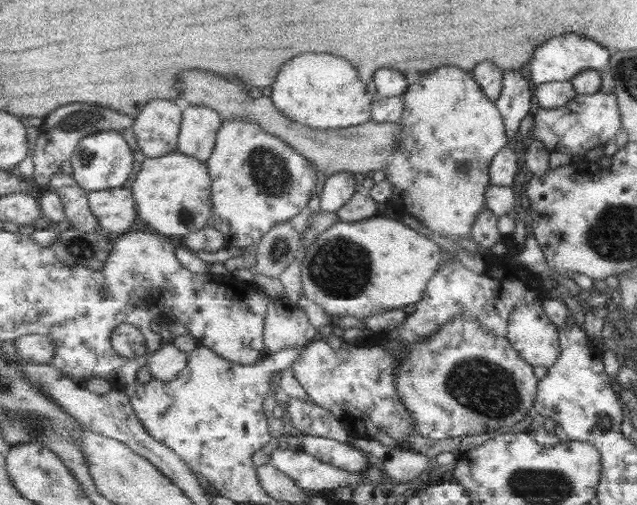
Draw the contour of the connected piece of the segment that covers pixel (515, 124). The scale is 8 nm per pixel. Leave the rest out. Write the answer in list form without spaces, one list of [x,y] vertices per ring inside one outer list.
[[[519,69],[505,70],[504,92],[495,103],[503,115],[506,134],[511,142],[519,140],[519,124],[527,114],[531,114],[529,110],[534,99],[529,89],[530,83]]]

